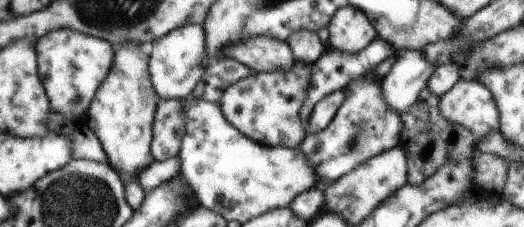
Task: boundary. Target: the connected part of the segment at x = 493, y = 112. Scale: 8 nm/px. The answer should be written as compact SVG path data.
M459 79L458 83L439 99L438 111L449 122L472 132L475 144L489 133L497 133L500 130L500 112L493 93L479 81Z

